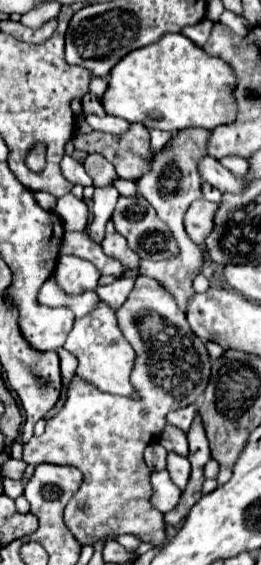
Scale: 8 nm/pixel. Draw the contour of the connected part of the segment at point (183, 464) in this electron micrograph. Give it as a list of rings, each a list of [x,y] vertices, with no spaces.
[[[174,451],[168,453],[168,473],[172,477],[172,481],[184,489],[188,483],[188,475],[190,475],[190,461]]]

